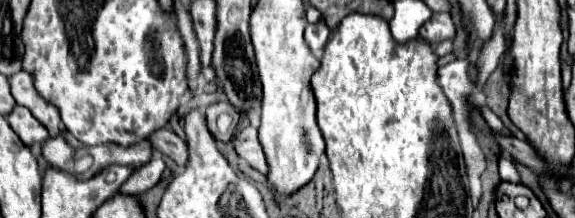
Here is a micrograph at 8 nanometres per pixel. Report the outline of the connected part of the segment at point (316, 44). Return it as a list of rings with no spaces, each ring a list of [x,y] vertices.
[[[322,17],[318,23],[308,25],[308,27],[305,28],[304,39],[306,39],[306,43],[308,43],[308,47],[310,47],[310,51],[312,51],[314,57],[318,57],[318,59],[322,57],[324,45],[326,45],[326,41],[328,41],[328,35],[330,35],[330,29],[328,29],[324,17]]]

